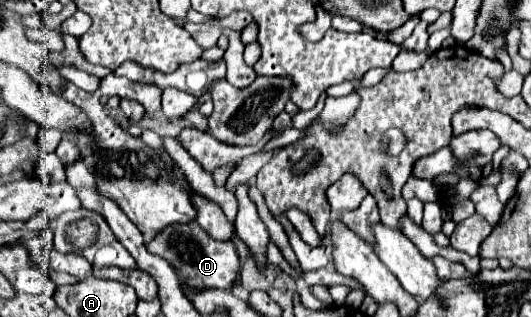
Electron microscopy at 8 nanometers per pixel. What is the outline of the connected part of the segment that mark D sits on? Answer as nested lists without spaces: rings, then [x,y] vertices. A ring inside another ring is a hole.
[[[167,225],[161,229],[149,243],[145,243],[149,253],[155,253],[169,261],[169,265],[175,269],[175,275],[181,283],[187,283],[189,287],[211,287],[211,289],[229,289],[239,273],[239,257],[231,241],[217,241],[213,237],[207,237],[203,241],[203,229],[197,225]],[[167,235],[175,241],[167,241]]]

